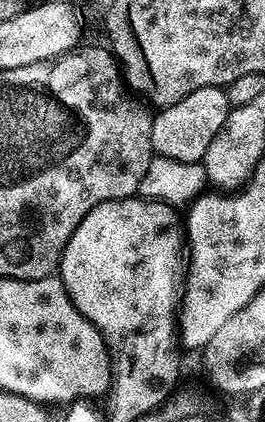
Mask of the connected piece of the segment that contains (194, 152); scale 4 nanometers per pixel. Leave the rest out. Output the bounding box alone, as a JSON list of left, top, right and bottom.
[151,86,230,162]

